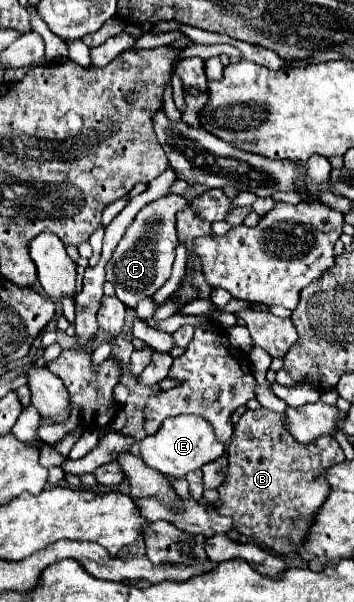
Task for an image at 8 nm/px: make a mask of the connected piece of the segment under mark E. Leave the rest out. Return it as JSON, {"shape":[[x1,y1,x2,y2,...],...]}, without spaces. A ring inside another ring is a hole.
{"shape":[[180,415,180,417,166,419,156,435,148,435,146,439,142,439,140,451,142,451,142,459,148,467,176,479,176,477,184,477,186,473,196,471,202,465,222,457,224,445,216,439,212,425,204,417]]}

